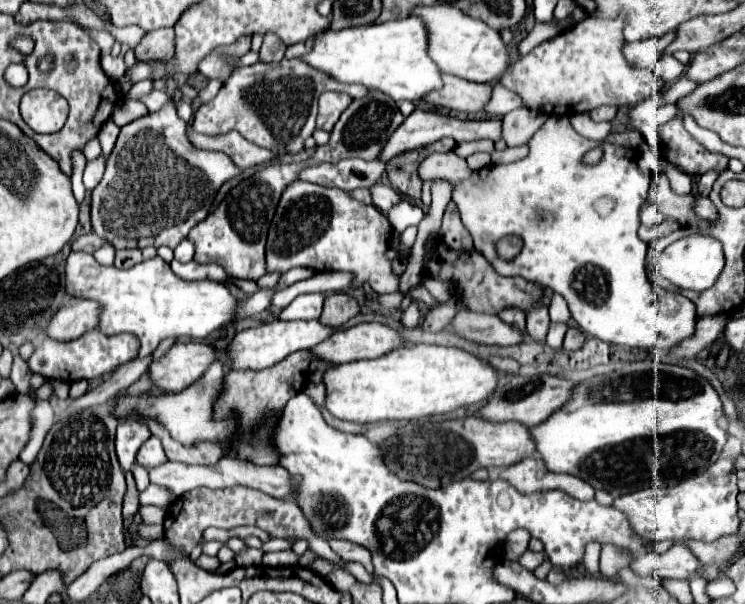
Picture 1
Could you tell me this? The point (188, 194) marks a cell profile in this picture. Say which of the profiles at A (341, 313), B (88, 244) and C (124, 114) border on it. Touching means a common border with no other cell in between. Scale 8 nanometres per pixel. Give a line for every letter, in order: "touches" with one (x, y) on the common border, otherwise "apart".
A: apart
B: touches (101, 236)
C: touches (135, 119)

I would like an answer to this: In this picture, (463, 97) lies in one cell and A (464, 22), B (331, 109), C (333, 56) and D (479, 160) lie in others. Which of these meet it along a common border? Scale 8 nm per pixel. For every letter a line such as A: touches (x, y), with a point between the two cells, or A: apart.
A: touches (466, 79)
B: apart
C: touches (436, 89)
D: apart

